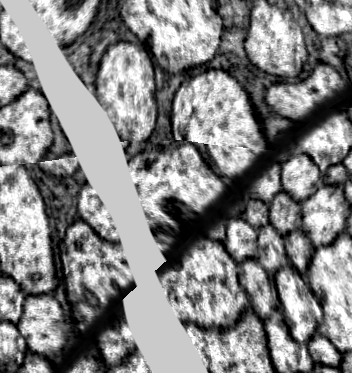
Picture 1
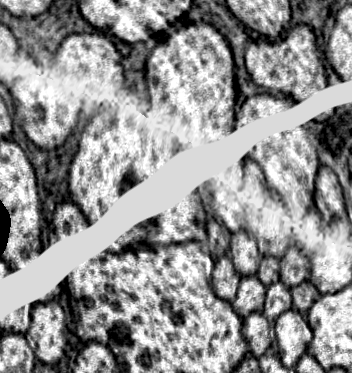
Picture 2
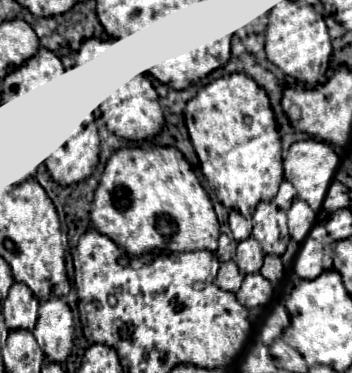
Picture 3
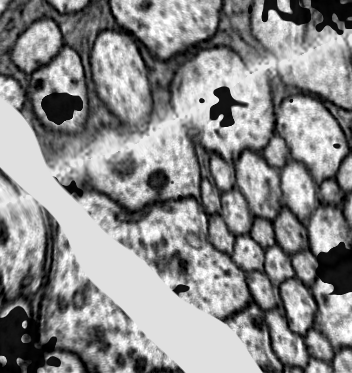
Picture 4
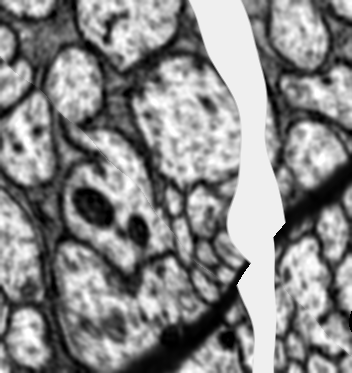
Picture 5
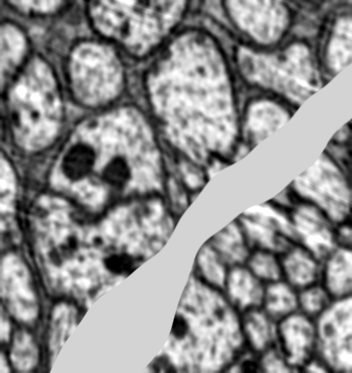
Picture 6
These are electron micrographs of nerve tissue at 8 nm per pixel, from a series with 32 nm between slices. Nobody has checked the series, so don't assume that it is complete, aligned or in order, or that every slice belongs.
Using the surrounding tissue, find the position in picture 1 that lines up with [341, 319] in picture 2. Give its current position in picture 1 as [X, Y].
[347, 289]

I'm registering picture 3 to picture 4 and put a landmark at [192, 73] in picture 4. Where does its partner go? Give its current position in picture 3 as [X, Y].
[206, 103]

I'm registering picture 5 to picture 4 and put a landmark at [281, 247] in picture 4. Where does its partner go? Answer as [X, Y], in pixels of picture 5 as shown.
[229, 266]

